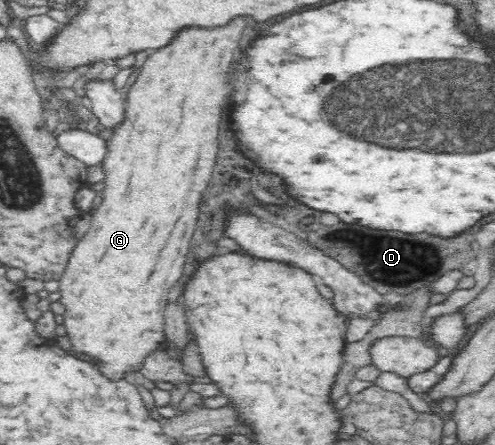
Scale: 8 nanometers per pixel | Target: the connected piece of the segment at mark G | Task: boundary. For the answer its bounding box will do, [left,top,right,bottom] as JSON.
[57,16,245,380]

